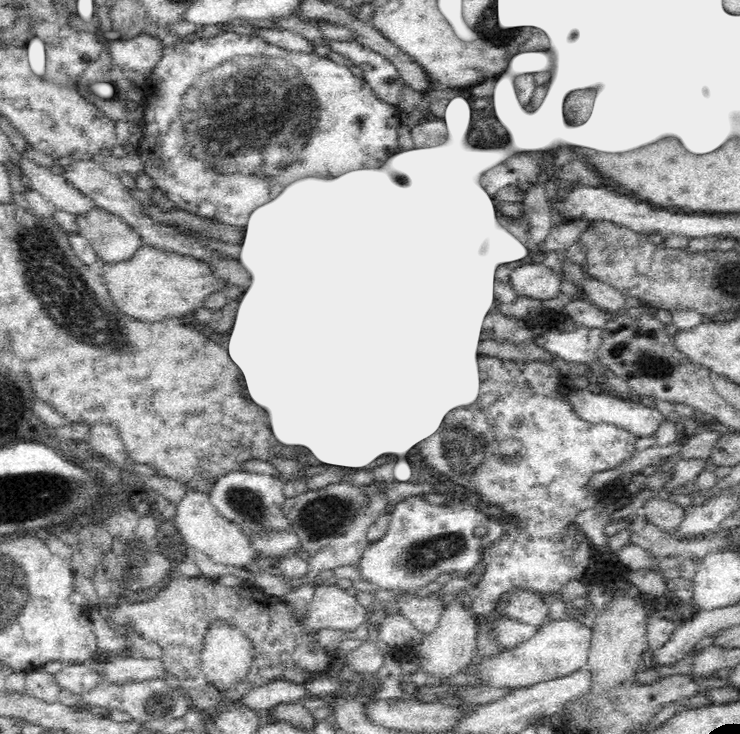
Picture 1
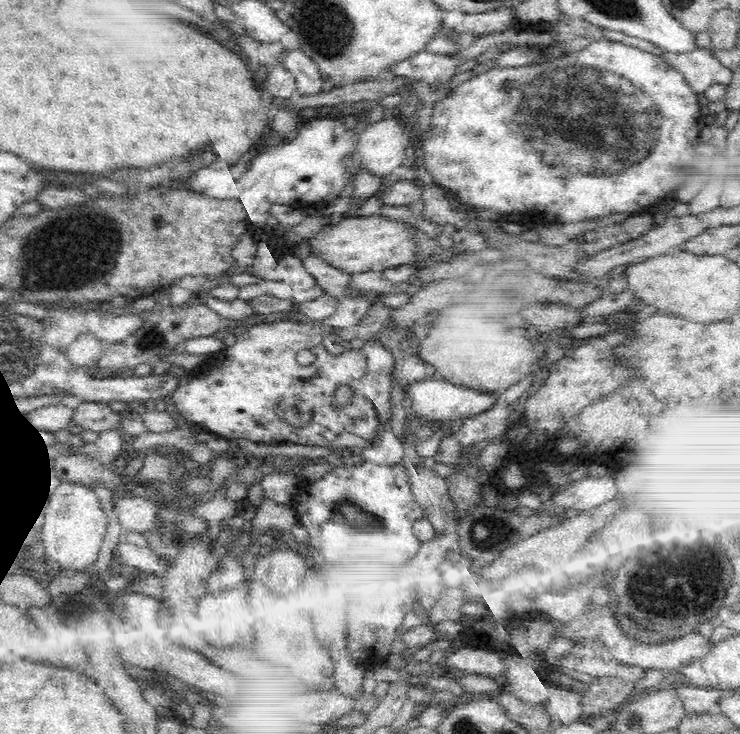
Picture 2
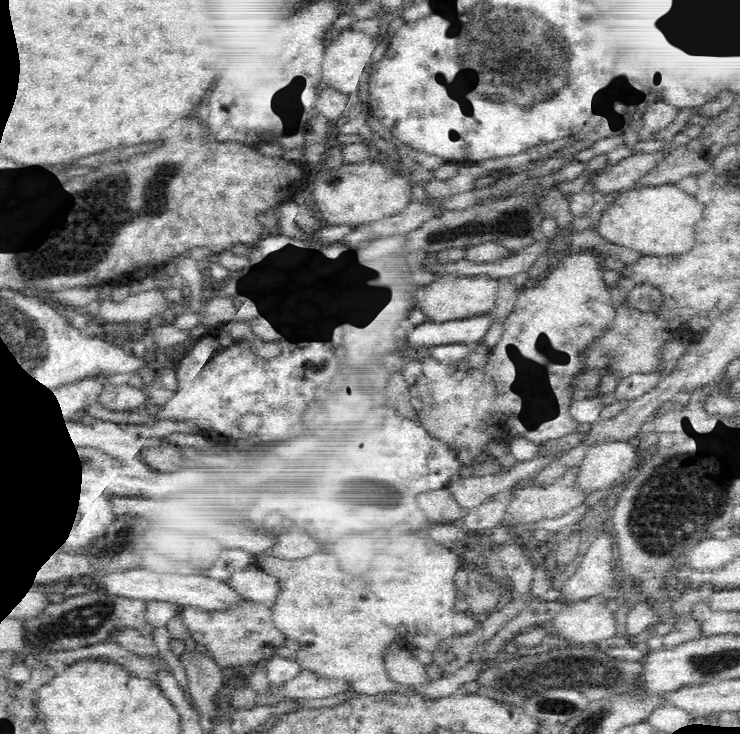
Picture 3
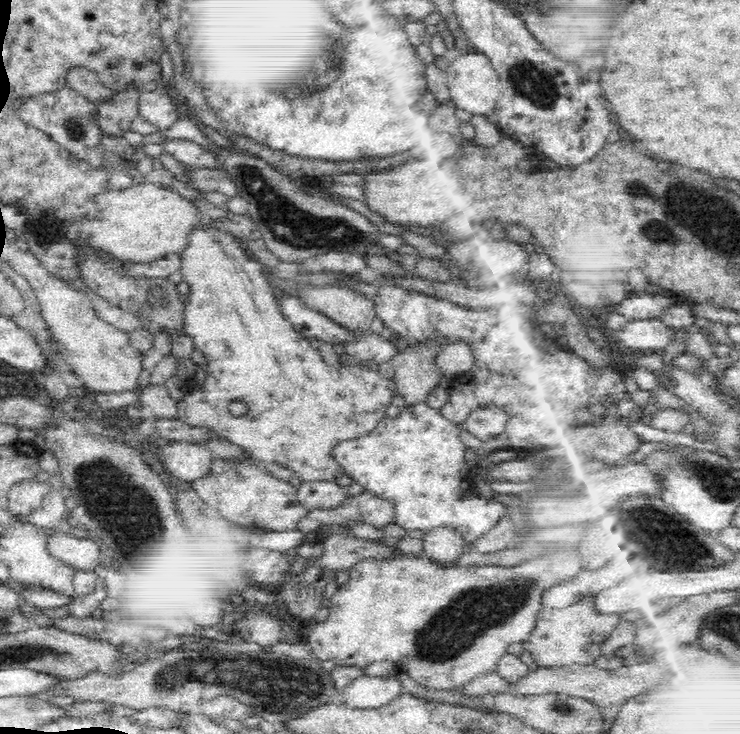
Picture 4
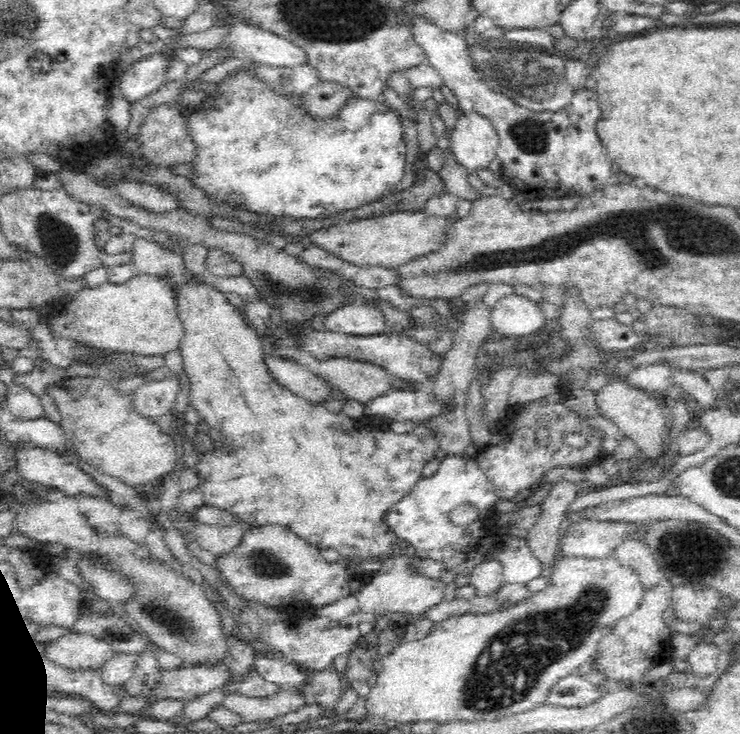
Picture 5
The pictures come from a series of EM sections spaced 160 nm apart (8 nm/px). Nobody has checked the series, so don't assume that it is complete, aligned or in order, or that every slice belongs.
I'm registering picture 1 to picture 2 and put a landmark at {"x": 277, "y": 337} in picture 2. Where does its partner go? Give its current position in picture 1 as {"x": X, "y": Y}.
{"x": 521, "y": 365}

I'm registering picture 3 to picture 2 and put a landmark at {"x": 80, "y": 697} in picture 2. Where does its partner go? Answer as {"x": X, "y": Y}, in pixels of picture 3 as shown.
{"x": 130, "y": 701}

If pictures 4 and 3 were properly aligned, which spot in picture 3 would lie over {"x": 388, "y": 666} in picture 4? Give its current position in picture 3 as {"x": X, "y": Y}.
{"x": 409, "y": 656}

